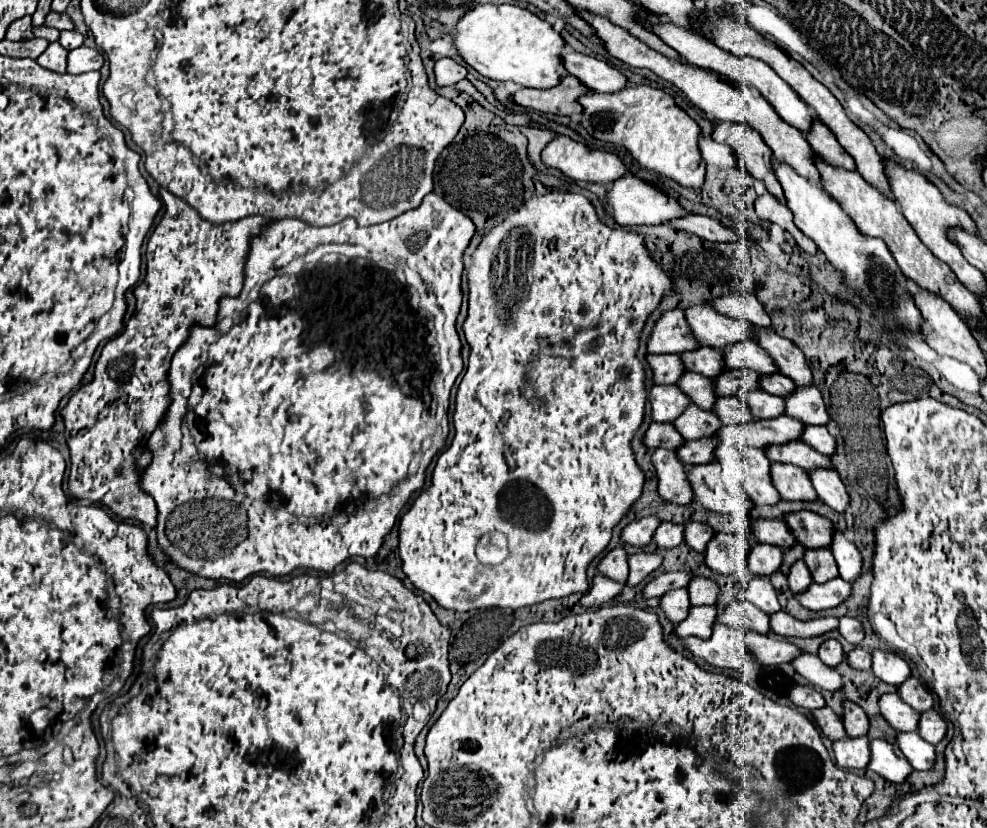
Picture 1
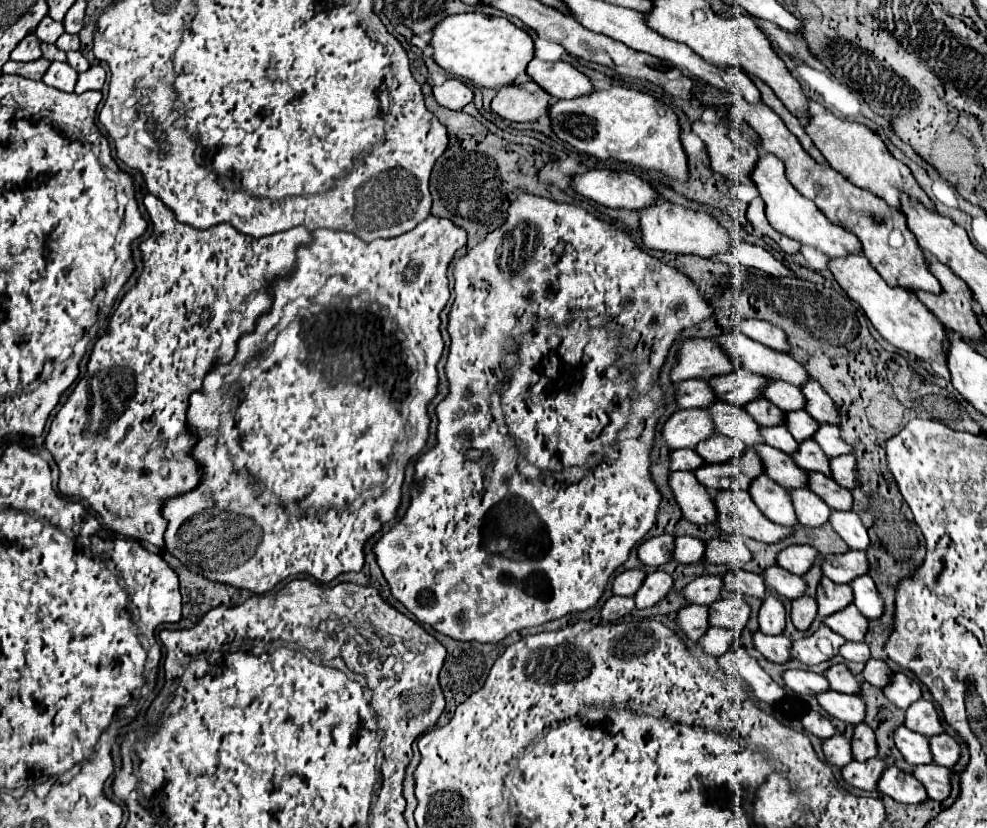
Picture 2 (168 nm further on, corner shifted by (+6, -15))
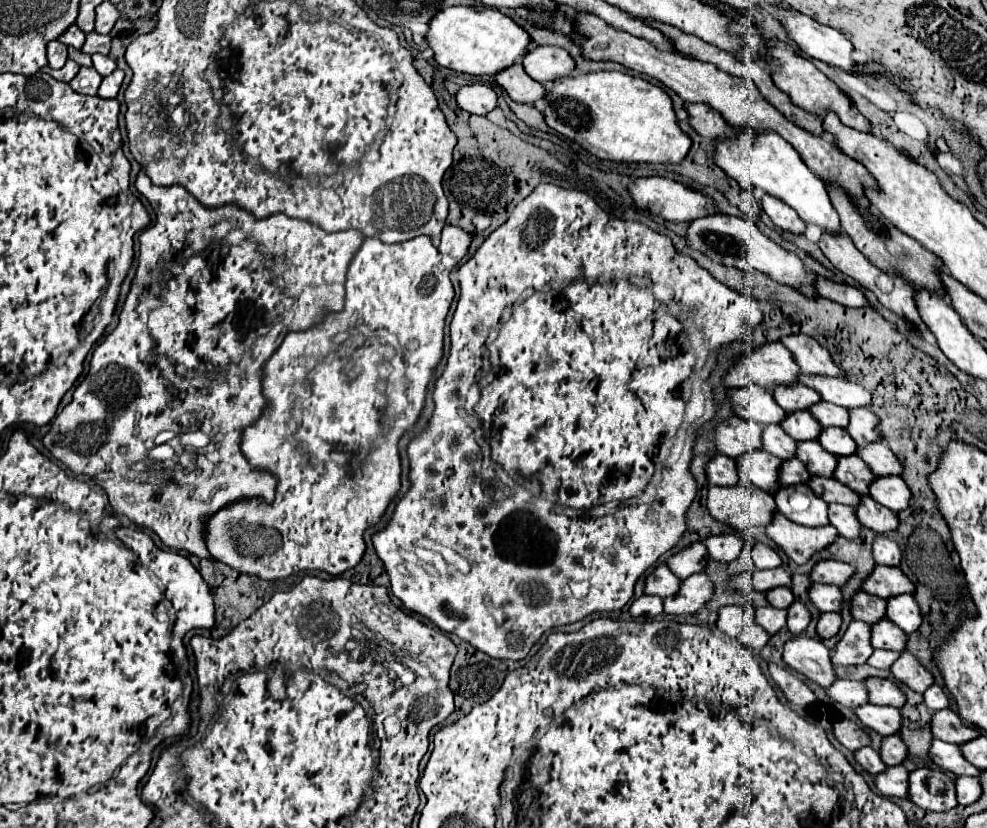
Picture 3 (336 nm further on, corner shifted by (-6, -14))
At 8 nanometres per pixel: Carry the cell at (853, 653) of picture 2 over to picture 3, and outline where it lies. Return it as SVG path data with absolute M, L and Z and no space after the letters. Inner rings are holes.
M874 650L874 654L868 658L868 664L880 670L888 670L894 660L898 660L900 654L898 652L890 652L890 650Z

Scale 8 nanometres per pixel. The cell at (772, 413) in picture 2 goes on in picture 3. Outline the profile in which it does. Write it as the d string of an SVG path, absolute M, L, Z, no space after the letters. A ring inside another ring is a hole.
M794 412L784 418L780 424L788 436L792 436L798 442L806 440L818 440L818 434L822 432L820 422L810 412Z

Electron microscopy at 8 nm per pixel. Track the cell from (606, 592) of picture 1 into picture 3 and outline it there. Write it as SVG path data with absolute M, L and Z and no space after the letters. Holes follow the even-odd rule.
M644 594L638 600L634 600L634 604L630 606L630 614L634 618L640 618L640 616L654 618L654 616L660 616L662 612L664 612L664 598L648 596L648 594Z

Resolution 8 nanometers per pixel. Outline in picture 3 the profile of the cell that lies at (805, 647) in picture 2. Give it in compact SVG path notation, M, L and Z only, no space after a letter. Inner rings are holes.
M852 620L836 650L832 652L832 664L866 664L872 652L874 648L870 644L870 624Z

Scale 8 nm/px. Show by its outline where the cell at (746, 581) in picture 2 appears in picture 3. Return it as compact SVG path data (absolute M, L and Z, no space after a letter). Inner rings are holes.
M774 588L766 592L766 598L774 608L790 608L790 602L794 602L794 594L790 588Z

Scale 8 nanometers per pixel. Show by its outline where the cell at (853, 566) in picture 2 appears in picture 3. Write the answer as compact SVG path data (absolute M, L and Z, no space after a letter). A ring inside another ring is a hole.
M878 564L866 578L864 590L880 598L892 598L894 594L914 594L914 584L902 574L900 568L888 568Z

